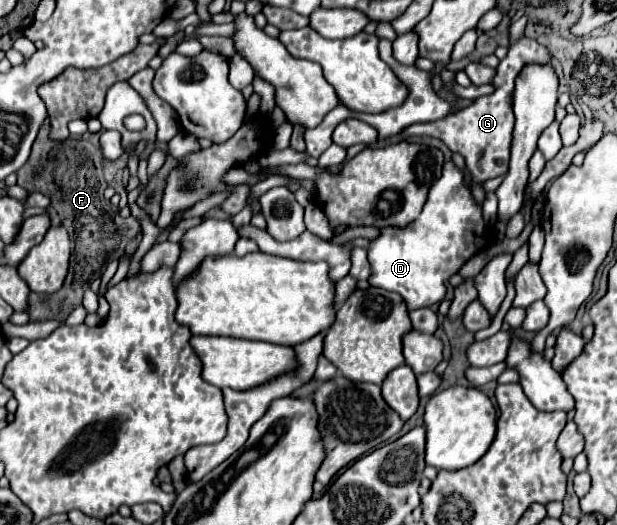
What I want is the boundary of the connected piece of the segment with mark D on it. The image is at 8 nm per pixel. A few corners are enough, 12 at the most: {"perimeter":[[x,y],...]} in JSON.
{"perimeter":[[448,160],[422,214],[370,240],[370,286],[444,300],[490,238]]}

